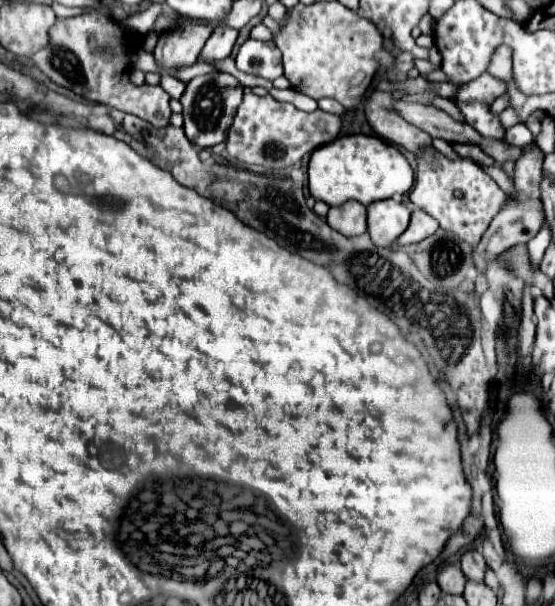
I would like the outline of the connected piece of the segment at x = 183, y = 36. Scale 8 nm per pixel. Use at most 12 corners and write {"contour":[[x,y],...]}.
{"contour":[[186,25],[158,39],[160,67],[194,65],[210,27]]}

